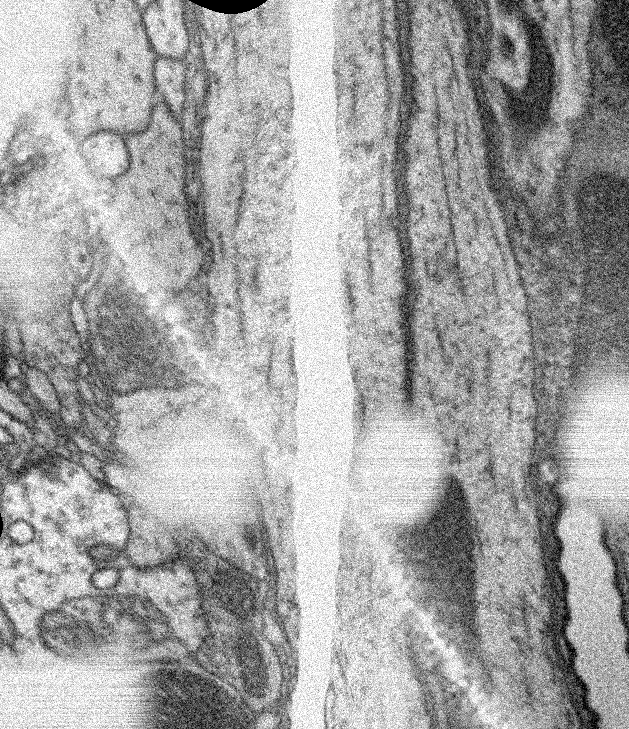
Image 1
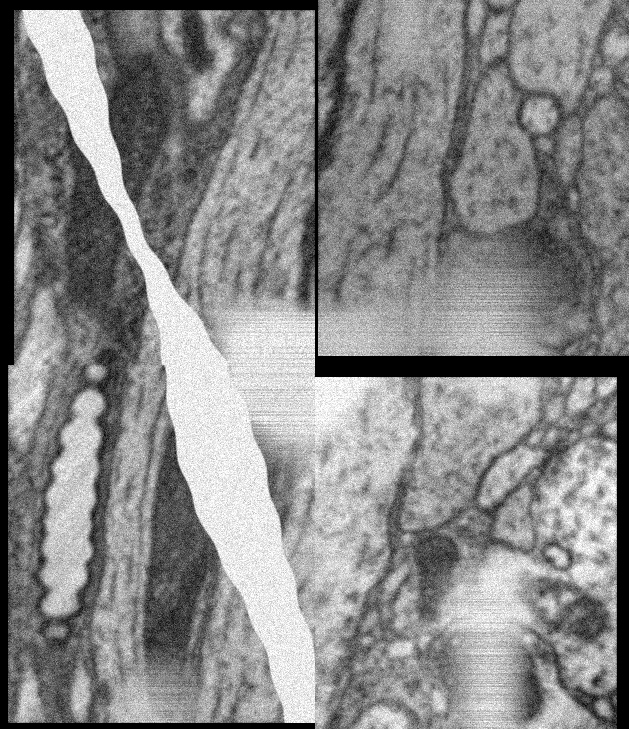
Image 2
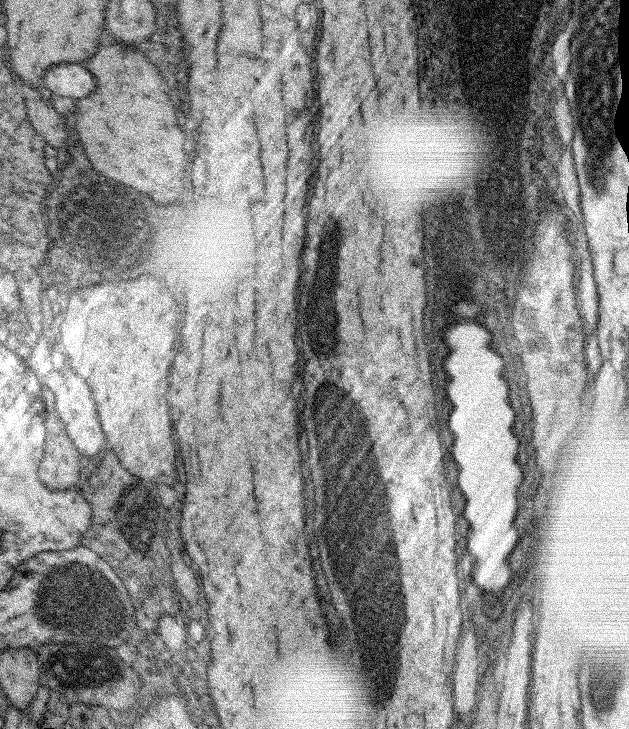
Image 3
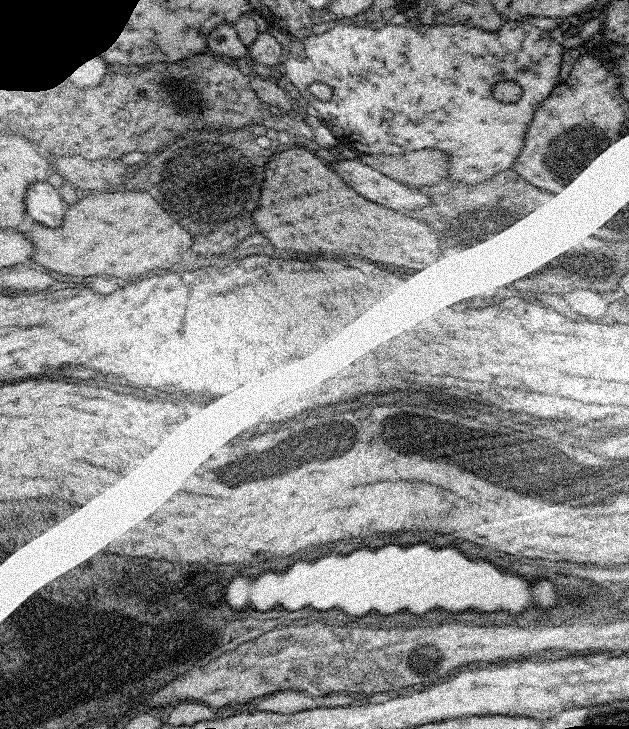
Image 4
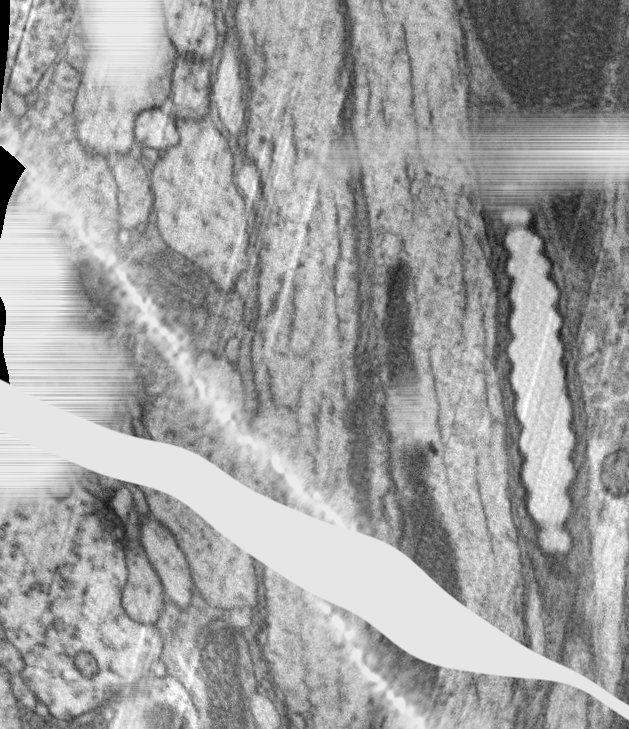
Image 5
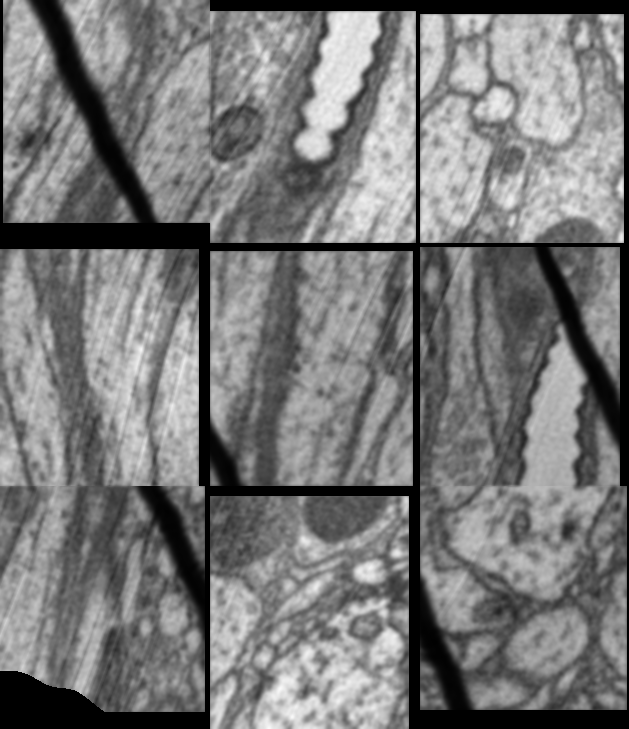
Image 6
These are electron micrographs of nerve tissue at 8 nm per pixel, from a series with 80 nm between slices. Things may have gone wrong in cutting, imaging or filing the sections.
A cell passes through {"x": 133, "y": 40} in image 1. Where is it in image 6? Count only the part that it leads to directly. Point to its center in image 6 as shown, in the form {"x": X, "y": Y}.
{"x": 529, "y": 38}

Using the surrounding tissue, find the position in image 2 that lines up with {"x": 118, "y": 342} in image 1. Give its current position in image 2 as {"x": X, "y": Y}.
{"x": 561, "y": 291}

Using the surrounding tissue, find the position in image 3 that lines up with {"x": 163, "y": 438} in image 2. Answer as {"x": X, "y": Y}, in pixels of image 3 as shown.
{"x": 374, "y": 425}

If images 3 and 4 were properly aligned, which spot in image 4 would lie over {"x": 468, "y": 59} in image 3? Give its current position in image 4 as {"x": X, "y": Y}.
{"x": 95, "y": 626}

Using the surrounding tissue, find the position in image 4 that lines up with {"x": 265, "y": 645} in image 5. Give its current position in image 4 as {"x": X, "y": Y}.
{"x": 517, "y": 308}

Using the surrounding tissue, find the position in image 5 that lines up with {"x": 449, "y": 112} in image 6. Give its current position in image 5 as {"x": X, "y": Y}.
{"x": 203, "y": 142}

